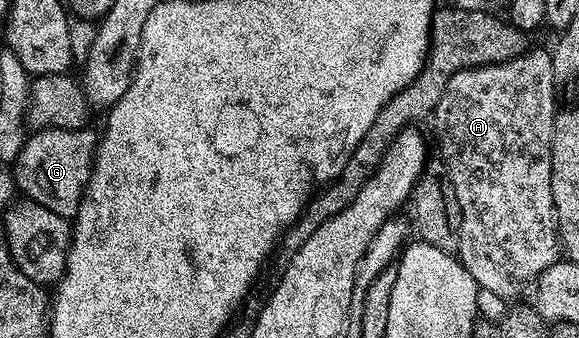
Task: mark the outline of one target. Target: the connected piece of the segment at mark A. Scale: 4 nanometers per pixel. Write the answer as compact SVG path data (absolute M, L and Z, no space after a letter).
M528 49L515 59L504 63L489 63L485 67L467 67L453 77L449 77L445 93L441 93L439 103L435 106L435 135L439 138L439 151L447 167L447 175L451 178L453 189L456 190L457 201L460 203L460 241L457 258L464 269L472 274L480 288L499 299L511 299L526 289L527 283L534 284L539 274L549 265L557 262L561 248L555 230L555 210L553 209L553 189L551 188L551 138L553 137L553 121L557 104L555 104L555 86L557 80L553 73L551 56L545 50Z

